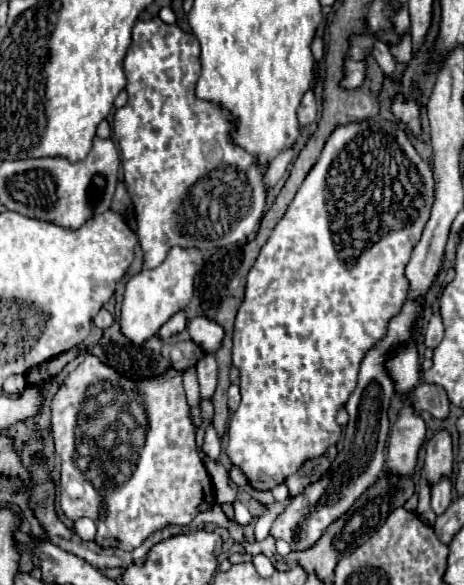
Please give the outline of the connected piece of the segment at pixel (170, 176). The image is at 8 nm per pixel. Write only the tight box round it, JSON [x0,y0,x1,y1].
[114,18,268,268]

